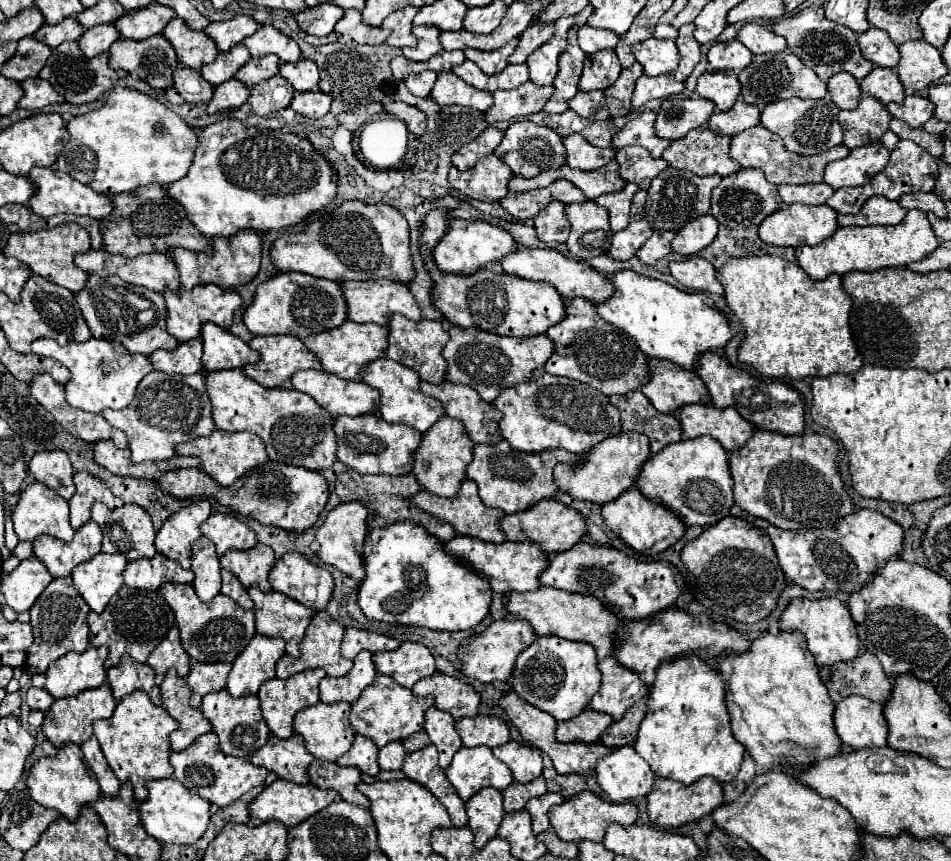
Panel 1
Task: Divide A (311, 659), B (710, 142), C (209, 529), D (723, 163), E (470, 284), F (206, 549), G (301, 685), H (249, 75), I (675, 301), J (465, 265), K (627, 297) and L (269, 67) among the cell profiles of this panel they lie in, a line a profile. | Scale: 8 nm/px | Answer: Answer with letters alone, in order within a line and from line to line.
A
B D
C
E
F
G
H L
I K
J

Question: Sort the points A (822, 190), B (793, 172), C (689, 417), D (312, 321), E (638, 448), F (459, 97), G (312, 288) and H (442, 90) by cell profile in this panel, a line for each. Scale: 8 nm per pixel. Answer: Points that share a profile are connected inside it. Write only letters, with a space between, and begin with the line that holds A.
A
B
C
D G
E
F H

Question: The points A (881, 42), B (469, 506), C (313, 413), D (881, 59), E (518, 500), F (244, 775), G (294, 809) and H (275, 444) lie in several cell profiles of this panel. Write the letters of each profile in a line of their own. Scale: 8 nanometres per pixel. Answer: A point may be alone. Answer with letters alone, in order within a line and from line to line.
A D
B
C H
E
F
G

